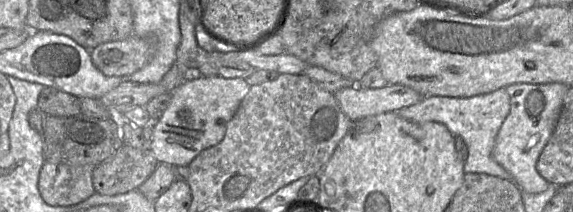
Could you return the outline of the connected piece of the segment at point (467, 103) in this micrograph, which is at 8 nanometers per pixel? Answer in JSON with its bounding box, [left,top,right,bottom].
[393,88,512,180]

